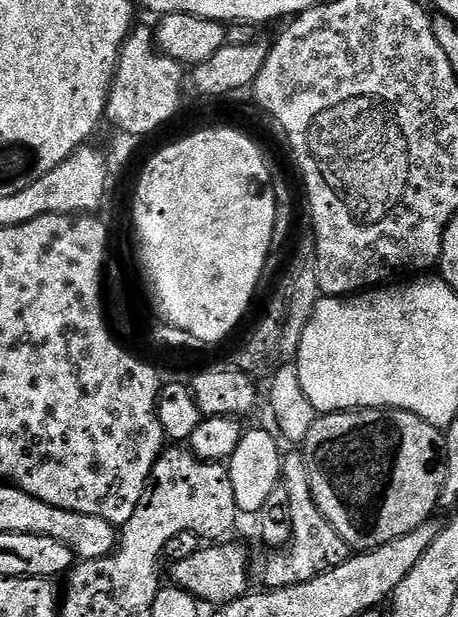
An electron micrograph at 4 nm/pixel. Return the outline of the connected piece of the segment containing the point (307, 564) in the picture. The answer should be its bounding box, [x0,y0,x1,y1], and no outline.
[262,452,352,590]

